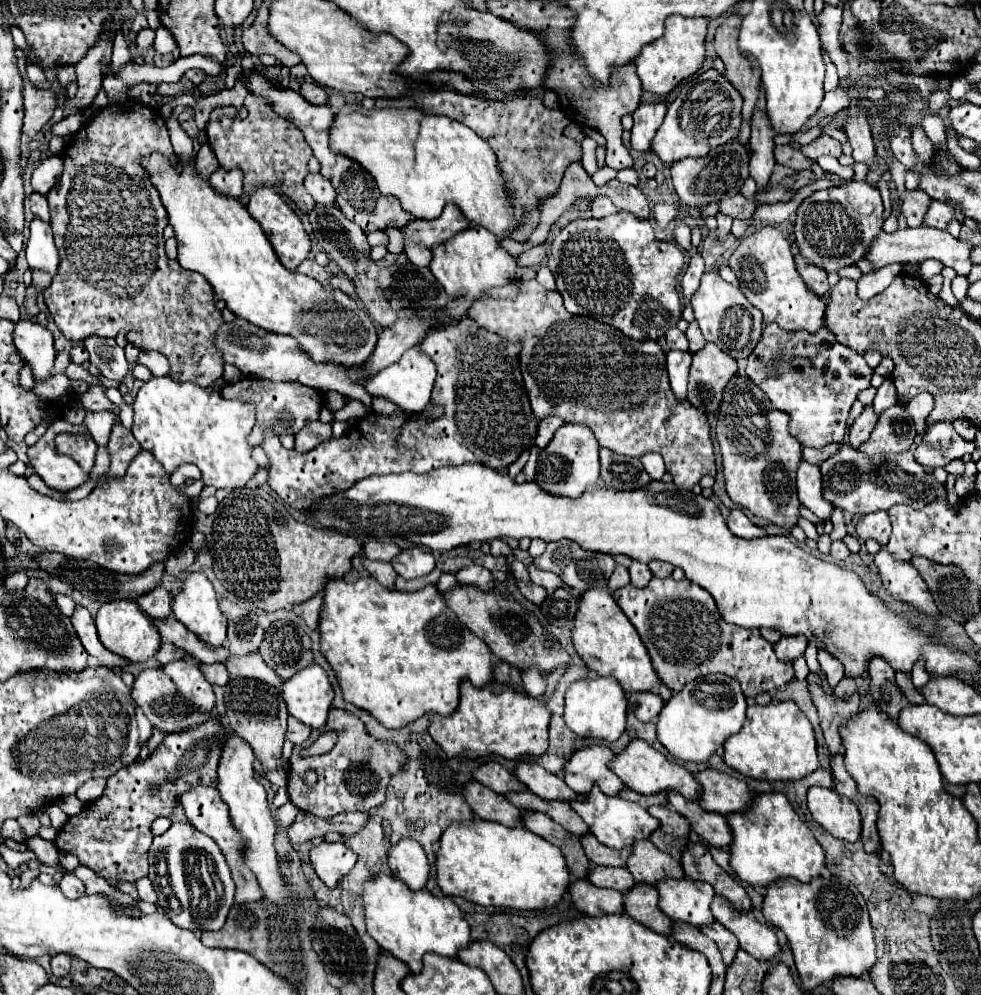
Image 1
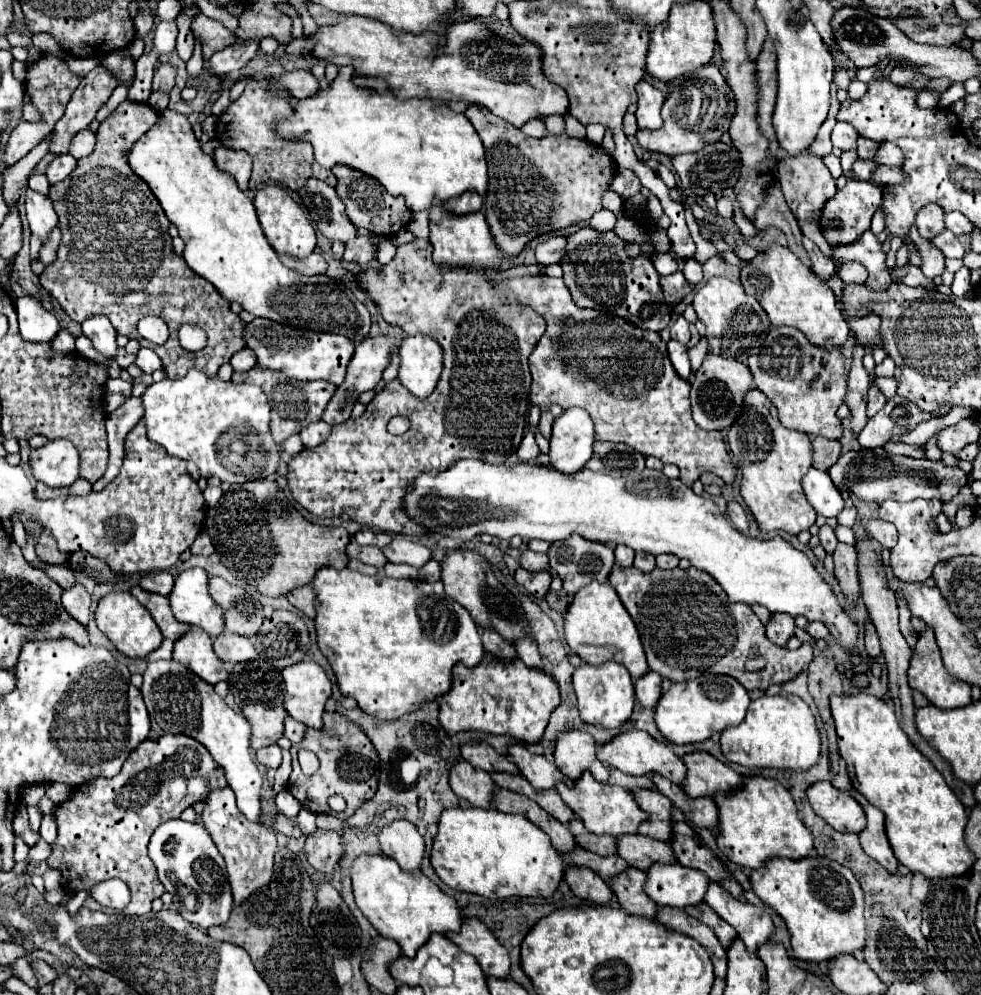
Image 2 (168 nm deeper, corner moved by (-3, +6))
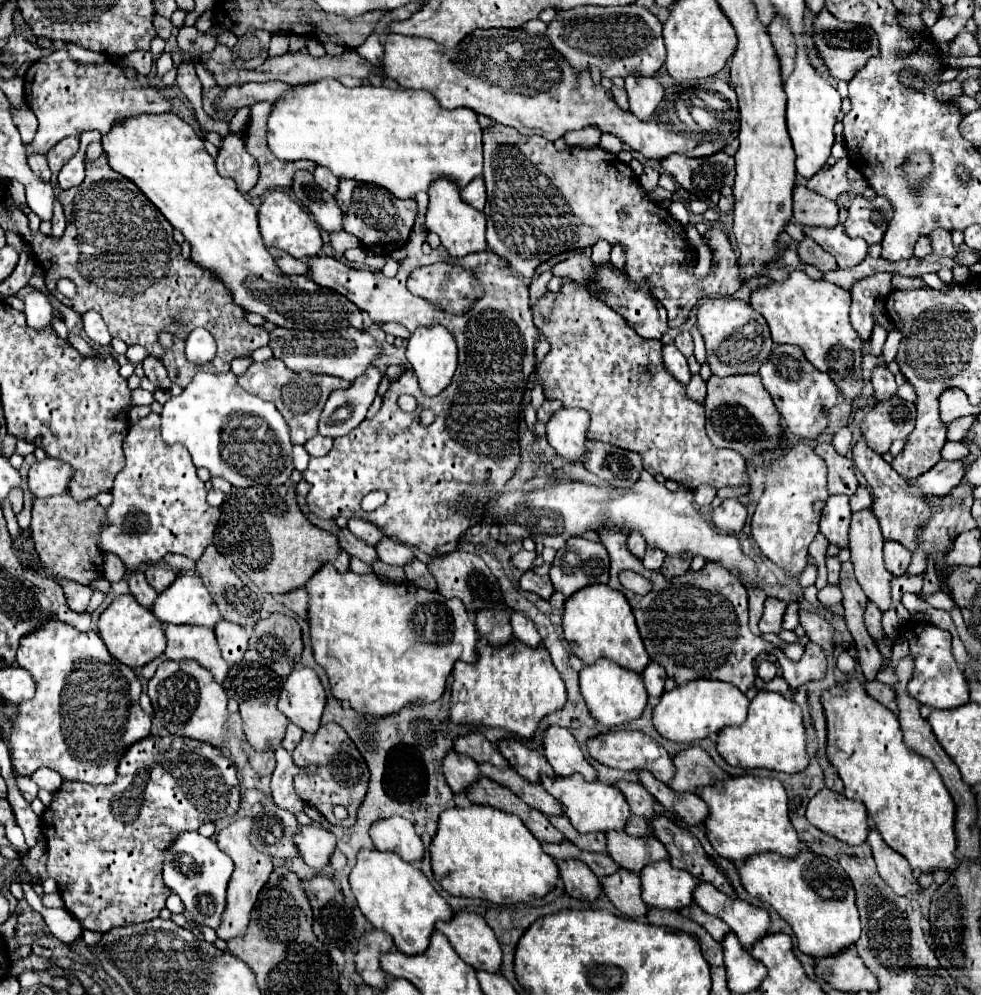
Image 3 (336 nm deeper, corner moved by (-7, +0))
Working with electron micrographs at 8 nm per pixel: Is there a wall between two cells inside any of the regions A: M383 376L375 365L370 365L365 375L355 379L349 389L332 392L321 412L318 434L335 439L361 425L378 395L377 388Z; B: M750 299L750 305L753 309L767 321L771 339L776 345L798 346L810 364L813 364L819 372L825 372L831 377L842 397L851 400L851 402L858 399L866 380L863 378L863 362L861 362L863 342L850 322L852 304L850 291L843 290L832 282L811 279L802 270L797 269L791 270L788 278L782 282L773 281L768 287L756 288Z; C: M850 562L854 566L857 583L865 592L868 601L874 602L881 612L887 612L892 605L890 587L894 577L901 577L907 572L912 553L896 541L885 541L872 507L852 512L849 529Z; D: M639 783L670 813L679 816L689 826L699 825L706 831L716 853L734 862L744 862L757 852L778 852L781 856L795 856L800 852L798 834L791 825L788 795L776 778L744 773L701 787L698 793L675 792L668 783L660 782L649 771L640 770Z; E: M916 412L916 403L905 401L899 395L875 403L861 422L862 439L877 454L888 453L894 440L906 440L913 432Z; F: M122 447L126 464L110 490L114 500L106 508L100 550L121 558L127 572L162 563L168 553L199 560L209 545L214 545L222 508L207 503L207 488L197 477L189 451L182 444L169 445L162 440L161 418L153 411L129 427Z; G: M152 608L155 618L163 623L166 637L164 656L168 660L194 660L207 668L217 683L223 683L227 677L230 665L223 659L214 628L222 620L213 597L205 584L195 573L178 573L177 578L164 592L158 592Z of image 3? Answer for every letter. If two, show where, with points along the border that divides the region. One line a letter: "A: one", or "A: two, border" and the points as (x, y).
A: one
B: one
C: two, border (886, 541), (883, 544), (883, 563), (884, 567), (893, 577)
D: two, border (698, 793), (697, 795), (708, 807), (708, 813), (704, 818), (703, 826)
E: one
F: one
G: two, border (165, 626), (171, 623), (188, 623), (213, 629)

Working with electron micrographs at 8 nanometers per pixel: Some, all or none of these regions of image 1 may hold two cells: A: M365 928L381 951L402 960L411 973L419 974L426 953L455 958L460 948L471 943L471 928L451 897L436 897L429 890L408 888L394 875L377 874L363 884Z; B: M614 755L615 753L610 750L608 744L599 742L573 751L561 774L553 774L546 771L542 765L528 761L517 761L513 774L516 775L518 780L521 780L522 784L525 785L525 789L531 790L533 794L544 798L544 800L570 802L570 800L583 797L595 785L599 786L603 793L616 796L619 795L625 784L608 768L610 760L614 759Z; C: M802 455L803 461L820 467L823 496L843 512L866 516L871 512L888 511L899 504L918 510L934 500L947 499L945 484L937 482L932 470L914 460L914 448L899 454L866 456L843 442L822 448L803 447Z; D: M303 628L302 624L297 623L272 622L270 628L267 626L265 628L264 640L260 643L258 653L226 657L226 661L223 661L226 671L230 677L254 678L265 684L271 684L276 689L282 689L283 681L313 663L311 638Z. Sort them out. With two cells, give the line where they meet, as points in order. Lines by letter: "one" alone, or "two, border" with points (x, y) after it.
A: one
B: two, border (561, 773), (562, 779), (579, 796)
C: two, border (839, 443), (837, 452), (826, 459), (820, 466)
D: two, border (258, 652), (261, 659), (282, 681)

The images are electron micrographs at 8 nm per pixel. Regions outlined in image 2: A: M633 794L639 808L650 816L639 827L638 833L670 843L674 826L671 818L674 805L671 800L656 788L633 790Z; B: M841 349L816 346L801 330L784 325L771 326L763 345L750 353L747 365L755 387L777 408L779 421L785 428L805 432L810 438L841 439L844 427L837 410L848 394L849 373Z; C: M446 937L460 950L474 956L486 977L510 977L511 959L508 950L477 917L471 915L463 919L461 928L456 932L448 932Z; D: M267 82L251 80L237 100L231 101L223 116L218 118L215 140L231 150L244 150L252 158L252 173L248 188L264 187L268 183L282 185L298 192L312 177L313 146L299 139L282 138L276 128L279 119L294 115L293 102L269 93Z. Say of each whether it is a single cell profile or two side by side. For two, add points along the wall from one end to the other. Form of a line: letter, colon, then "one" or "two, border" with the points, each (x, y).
A: one
B: one
C: one
D: one

